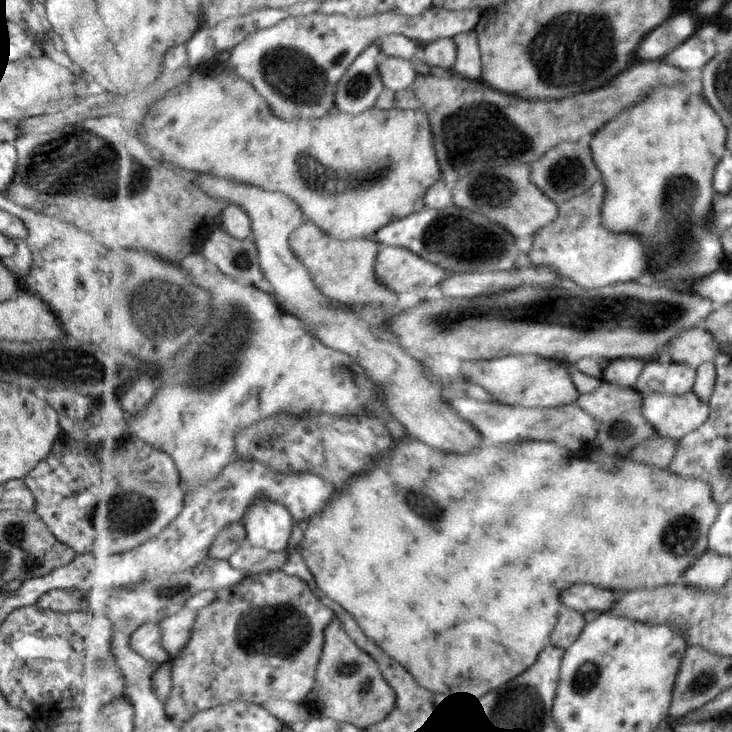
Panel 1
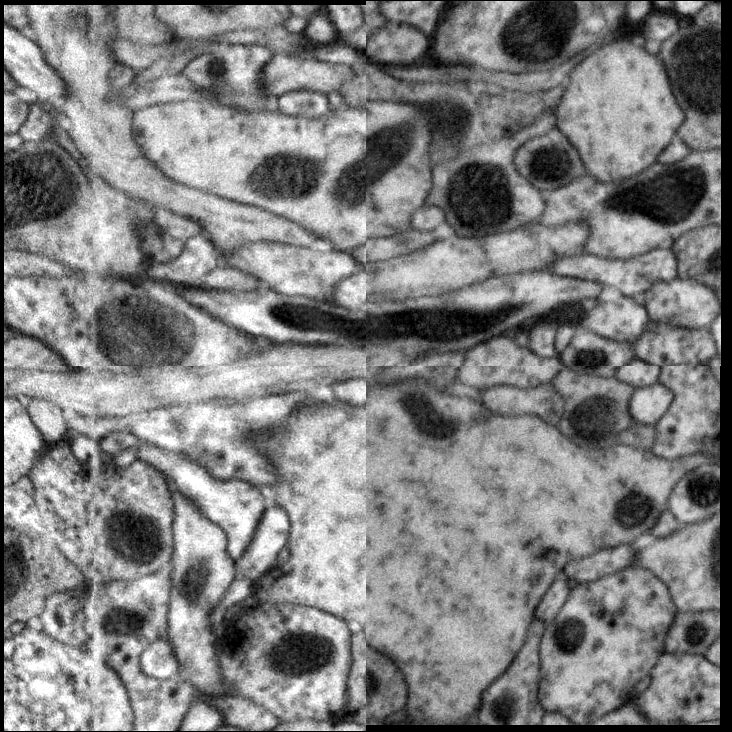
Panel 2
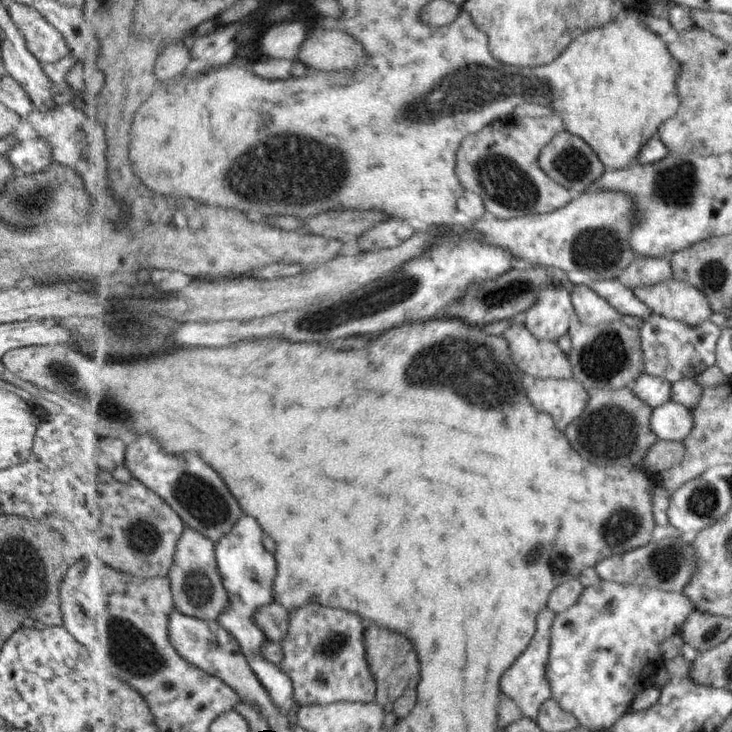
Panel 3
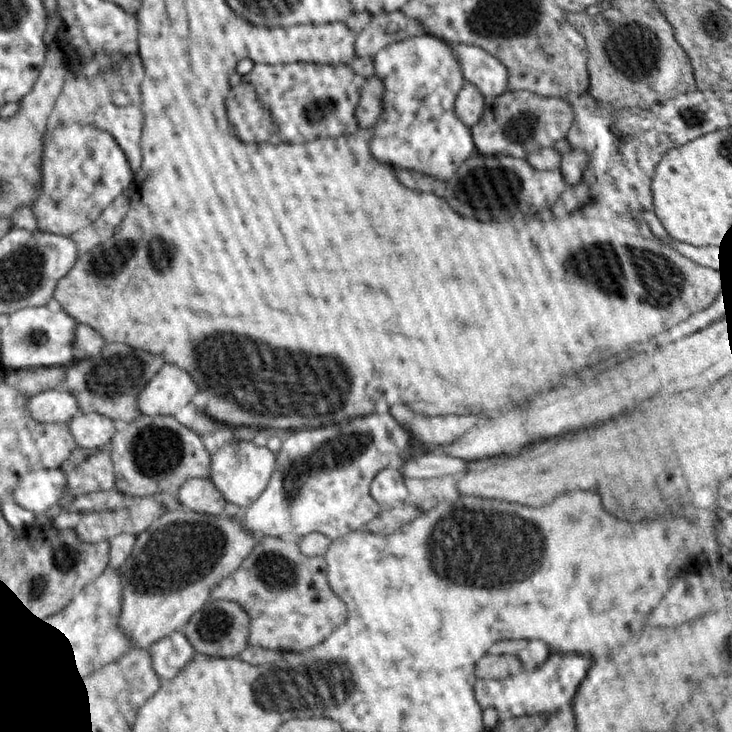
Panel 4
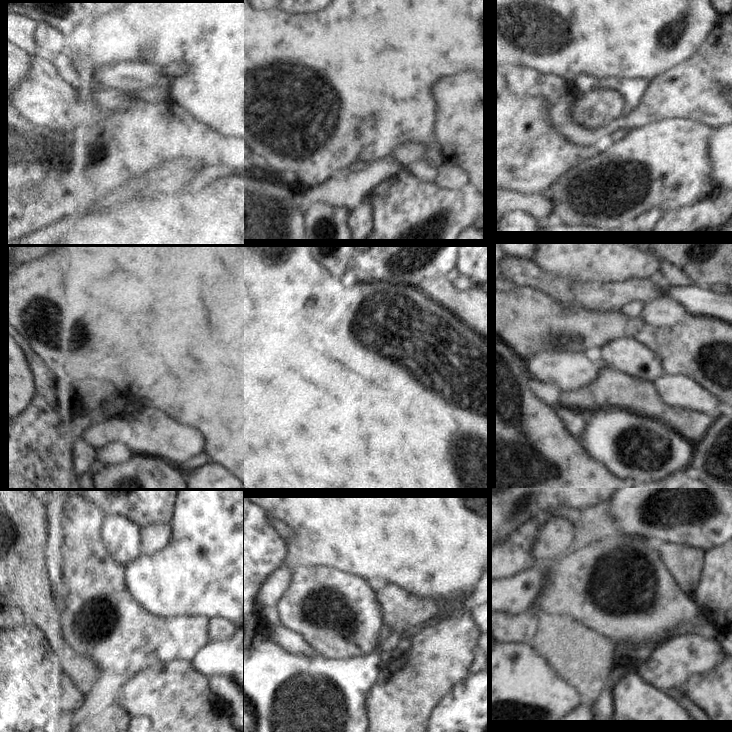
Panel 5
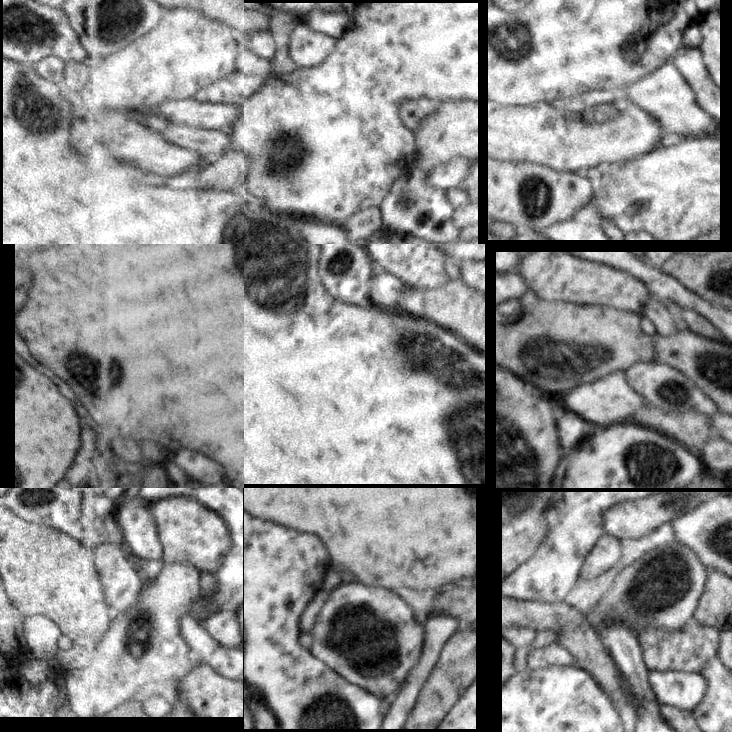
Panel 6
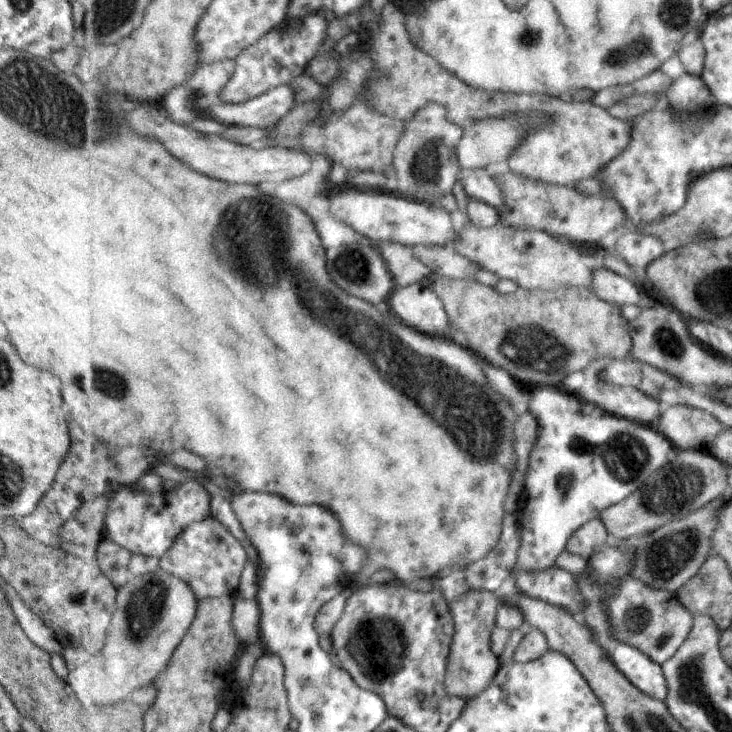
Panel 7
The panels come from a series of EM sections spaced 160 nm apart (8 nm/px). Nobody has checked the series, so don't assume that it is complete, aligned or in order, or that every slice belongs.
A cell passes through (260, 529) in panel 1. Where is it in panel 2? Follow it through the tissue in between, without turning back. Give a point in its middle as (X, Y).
(237, 506)

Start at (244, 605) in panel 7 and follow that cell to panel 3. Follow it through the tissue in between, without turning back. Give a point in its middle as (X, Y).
(118, 619)

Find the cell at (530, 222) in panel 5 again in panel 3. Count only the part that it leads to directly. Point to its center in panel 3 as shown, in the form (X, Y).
(590, 308)

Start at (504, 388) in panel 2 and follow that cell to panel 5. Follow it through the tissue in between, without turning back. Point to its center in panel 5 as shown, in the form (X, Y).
(564, 371)

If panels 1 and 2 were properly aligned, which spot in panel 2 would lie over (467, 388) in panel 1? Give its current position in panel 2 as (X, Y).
(444, 388)

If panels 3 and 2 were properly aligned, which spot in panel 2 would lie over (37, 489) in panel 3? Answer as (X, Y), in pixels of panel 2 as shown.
(36, 504)

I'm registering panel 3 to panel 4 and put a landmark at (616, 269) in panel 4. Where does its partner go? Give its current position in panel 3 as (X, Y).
(104, 389)

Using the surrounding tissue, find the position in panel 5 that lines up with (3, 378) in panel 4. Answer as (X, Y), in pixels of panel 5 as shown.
(696, 437)

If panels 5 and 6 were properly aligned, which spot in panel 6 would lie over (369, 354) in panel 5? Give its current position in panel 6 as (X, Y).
(390, 381)

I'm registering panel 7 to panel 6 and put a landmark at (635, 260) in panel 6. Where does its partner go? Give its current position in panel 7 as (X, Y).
(627, 253)

